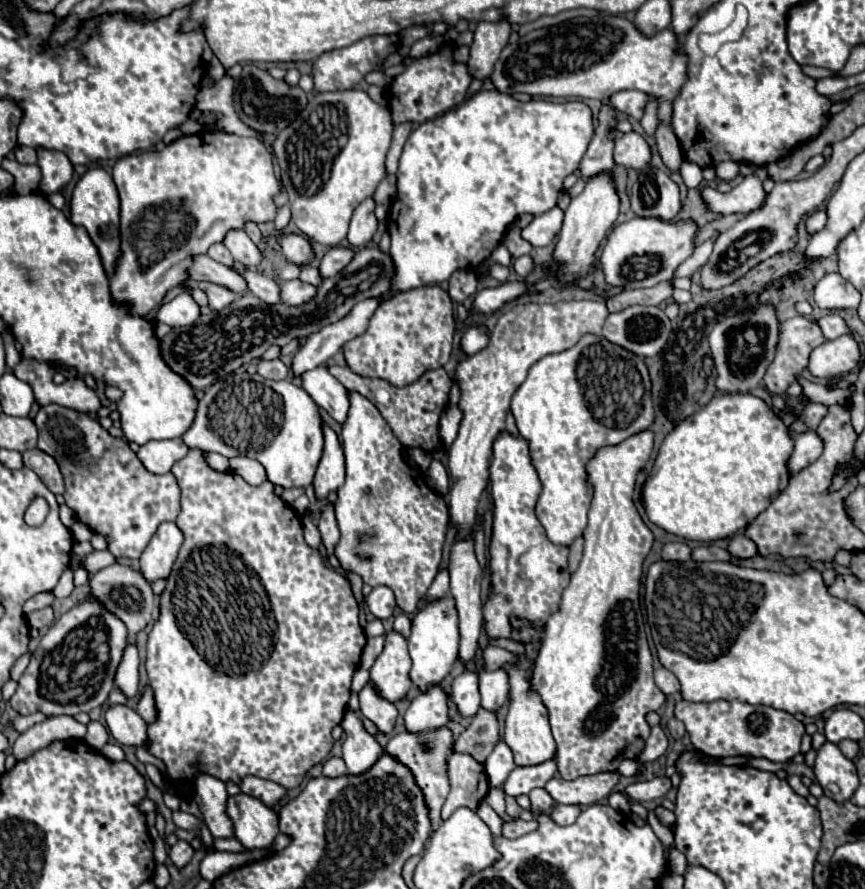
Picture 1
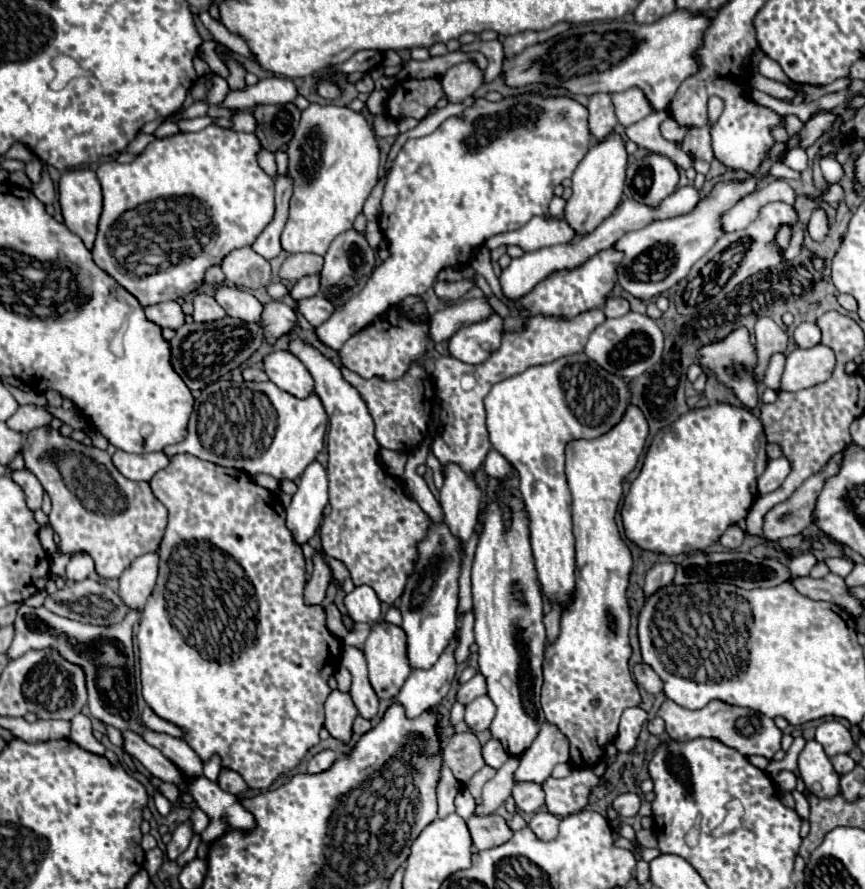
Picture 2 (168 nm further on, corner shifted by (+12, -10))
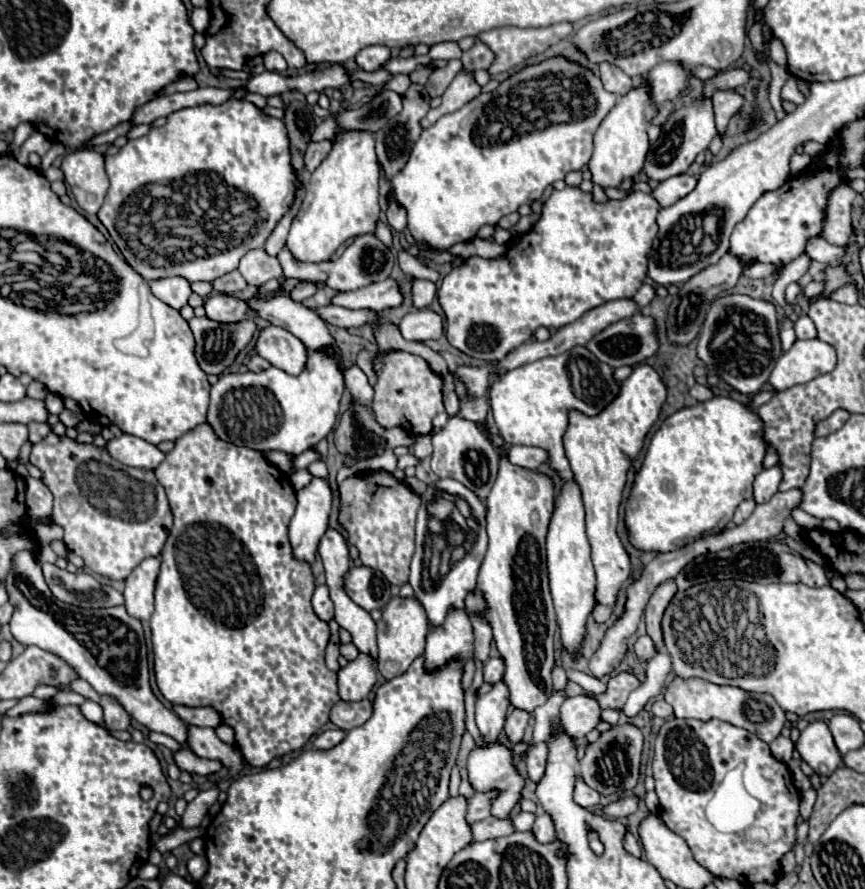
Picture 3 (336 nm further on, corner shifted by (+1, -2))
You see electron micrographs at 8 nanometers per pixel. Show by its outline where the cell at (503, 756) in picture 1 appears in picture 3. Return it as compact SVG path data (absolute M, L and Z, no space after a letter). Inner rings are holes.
M513 708L507 716L507 722L505 722L505 734L509 738L509 742L521 742L523 740L523 730L529 722L531 714L527 710L521 710L521 708Z

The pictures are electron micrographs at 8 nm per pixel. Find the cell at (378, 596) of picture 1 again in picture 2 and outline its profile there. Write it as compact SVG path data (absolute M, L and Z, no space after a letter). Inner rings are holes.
M356 586L354 592L346 594L344 604L354 622L376 624L380 620L380 600L370 586Z

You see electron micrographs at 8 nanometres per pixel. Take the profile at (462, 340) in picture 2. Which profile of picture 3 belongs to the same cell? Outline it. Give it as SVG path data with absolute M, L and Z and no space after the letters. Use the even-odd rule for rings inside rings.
M565 186L563 190L553 190L551 196L545 200L541 216L533 224L533 228L529 232L517 236L515 240L511 238L507 242L507 252L503 256L493 258L493 260L473 256L473 258L467 258L459 268L453 268L447 276L443 276L441 286L437 290L437 302L439 302L441 310L443 310L443 314L445 314L445 332L447 332L449 344L455 346L457 350L461 350L463 354L473 356L473 358L481 358L481 360L489 360L489 362L503 360L511 350L515 350L523 342L529 342L533 338L535 330L541 328L541 326L545 326L549 330L559 328L559 326L567 326L567 324L575 322L577 318L581 318L591 308L597 308L597 306L601 306L605 302L611 302L611 300L635 296L635 292L641 288L641 284L647 278L647 256L649 256L653 240L655 240L655 236L659 232L659 228L657 228L657 212L659 212L659 208L661 208L659 202L653 196L645 194L645 192L631 192L621 200L607 200L607 202L601 204L601 202L593 200L591 192L583 192L579 186Z

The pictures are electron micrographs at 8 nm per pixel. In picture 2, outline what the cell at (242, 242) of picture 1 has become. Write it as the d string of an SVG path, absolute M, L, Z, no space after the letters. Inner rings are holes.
M238 248L230 252L222 260L222 272L226 274L226 280L244 286L244 288L260 288L270 282L270 264L266 258L258 256L252 248Z

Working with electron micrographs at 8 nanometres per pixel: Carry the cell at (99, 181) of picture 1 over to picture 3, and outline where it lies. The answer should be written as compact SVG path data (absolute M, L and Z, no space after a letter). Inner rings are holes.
M91 148L71 150L61 162L65 182L71 186L77 204L89 214L97 214L109 188L109 178L105 176L103 162L103 156Z

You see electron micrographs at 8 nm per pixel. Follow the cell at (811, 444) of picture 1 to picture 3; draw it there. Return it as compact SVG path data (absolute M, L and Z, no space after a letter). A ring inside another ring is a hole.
M773 466L769 470L763 470L755 482L753 482L753 498L757 504L763 504L767 502L779 488L779 482L781 482L781 468L779 466Z

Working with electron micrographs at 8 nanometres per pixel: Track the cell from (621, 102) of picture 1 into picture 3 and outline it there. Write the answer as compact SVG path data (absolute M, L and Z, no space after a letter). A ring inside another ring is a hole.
M661 62L649 70L647 78L653 88L653 102L661 104L665 100L675 100L687 88L691 72L685 70L681 62Z

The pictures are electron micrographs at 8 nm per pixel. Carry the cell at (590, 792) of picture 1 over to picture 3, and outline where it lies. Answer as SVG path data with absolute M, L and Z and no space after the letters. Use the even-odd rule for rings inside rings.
M577 776L577 784L575 784L575 794L573 794L573 798L575 798L577 804L581 804L583 808L597 806L599 800L601 800L601 796L599 796L595 790L591 790L591 788L581 780L581 776Z

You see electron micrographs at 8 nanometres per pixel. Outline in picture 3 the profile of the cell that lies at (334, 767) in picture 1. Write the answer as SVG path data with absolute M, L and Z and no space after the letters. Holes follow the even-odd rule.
M335 728L335 730L325 730L325 732L321 732L321 734L315 738L313 744L315 744L315 748L319 748L319 750L329 750L329 748L337 746L343 738L345 738L345 730Z

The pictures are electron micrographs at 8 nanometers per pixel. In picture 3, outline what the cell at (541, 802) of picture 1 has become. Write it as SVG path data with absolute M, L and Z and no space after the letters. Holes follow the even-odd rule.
M537 742L529 748L527 752L527 776L537 782L541 778L541 772L545 772L545 756L547 756L547 744L545 742Z

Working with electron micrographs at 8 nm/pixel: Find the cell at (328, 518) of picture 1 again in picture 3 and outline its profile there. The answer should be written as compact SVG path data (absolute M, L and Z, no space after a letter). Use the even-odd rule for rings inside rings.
M319 586L313 594L313 610L319 616L319 620L329 622L333 620L333 602L329 598L329 590L327 586Z

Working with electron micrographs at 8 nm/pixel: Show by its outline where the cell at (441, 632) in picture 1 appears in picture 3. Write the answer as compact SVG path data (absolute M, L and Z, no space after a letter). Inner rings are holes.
M453 478L429 484L421 496L421 508L417 512L417 544L411 560L409 584L413 586L415 596L421 600L433 626L443 624L449 608L463 608L467 592L477 584L477 572L487 548L485 516L485 502ZM461 500L469 502L471 516L461 514L457 506Z

